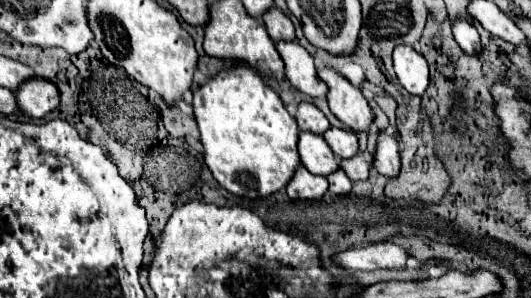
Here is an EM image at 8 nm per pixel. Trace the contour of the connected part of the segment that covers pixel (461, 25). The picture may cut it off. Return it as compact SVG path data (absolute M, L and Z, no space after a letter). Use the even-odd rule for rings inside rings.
M456 19L454 21L454 39L456 43L462 47L464 53L468 55L476 55L482 51L482 45L480 45L480 35L476 31L476 27L468 21L462 21L462 19Z

